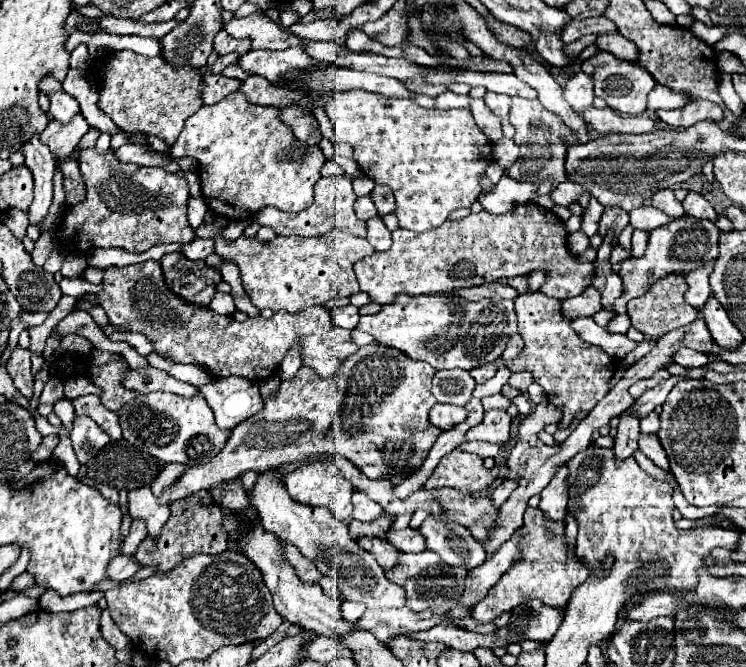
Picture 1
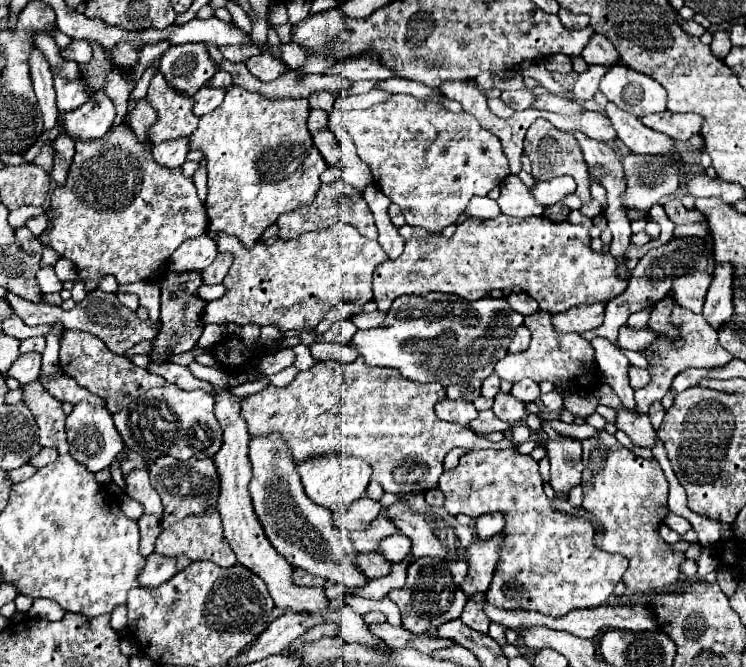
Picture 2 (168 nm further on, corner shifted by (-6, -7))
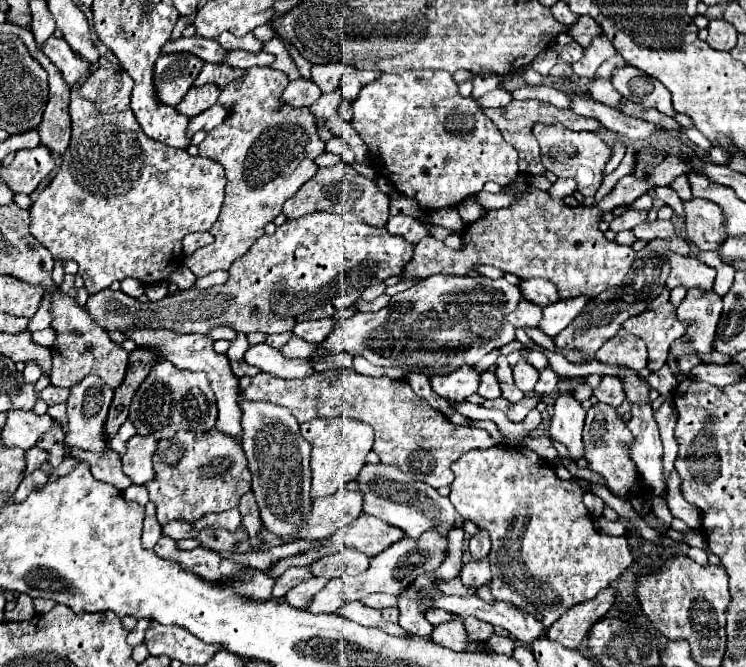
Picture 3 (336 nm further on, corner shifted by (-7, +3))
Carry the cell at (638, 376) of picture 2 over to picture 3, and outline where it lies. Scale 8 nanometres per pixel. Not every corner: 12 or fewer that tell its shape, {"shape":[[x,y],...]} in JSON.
{"shape":[[624,330],[596,358],[632,370],[646,368],[646,344]]}

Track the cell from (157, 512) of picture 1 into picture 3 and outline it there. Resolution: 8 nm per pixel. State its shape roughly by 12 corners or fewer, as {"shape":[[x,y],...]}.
{"shape":[[134,434],[122,456],[124,474],[134,484],[154,478],[156,438]]}

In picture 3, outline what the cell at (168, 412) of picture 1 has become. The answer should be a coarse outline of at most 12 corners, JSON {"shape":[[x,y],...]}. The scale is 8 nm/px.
{"shape":[[168,360],[132,398],[138,434],[172,438],[216,422],[206,374]]}

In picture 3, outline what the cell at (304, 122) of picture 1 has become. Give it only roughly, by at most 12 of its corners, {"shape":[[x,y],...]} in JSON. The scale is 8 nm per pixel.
{"shape":[[342,138],[326,142],[326,150],[354,164],[354,152]]}

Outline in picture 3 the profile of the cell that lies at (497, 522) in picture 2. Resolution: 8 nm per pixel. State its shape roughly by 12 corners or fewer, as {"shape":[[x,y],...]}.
{"shape":[[480,530],[470,538],[468,550],[474,560],[490,552],[490,538]]}

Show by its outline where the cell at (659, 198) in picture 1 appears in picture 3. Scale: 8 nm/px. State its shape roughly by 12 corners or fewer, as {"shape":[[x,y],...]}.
{"shape":[[710,200],[684,202],[686,234],[700,250],[728,238]]}

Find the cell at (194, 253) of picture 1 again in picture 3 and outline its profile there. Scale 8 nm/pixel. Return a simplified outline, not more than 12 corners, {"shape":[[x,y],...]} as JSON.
{"shape":[[194,232],[184,236],[184,254],[214,242],[210,232]]}

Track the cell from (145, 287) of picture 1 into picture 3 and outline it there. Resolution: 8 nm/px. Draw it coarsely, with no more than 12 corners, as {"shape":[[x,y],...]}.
{"shape":[[134,278],[122,280],[122,292],[140,298],[144,288]]}

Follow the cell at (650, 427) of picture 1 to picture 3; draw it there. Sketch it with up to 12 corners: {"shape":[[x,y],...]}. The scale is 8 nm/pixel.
{"shape":[[668,364],[646,380],[664,400],[674,398],[678,380]]}

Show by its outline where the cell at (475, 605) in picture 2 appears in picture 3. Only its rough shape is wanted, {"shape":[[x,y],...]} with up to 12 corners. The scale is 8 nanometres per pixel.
{"shape":[[466,618],[468,642],[484,642],[494,634],[494,626],[476,618]]}

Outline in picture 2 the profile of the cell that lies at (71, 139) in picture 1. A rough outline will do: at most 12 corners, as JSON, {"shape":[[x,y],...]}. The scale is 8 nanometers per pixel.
{"shape":[[95,98],[63,116],[73,140],[101,138],[115,118],[111,100]]}

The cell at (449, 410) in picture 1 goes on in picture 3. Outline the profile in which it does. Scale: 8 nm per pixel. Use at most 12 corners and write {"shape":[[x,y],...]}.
{"shape":[[462,364],[446,376],[430,378],[436,394],[464,402],[476,394],[480,372]]}

